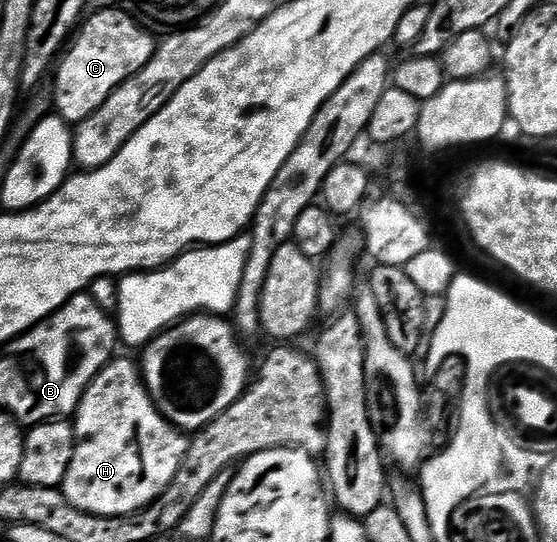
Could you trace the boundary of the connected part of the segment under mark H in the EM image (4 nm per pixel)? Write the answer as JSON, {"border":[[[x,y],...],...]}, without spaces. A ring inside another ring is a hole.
{"border":[[[112,358],[108,364],[93,378],[93,382],[85,390],[85,394],[81,398],[78,408],[73,413],[73,423],[75,425],[75,449],[73,450],[73,458],[69,462],[69,470],[65,474],[61,490],[65,494],[65,498],[69,498],[69,502],[73,506],[77,506],[77,510],[85,510],[94,516],[128,516],[137,510],[141,510],[145,506],[149,506],[156,500],[165,490],[165,486],[169,486],[169,482],[173,482],[173,474],[177,474],[177,466],[181,466],[181,458],[185,458],[185,450],[187,449],[188,437],[184,435],[175,425],[169,423],[167,419],[159,413],[159,408],[151,400],[151,396],[147,393],[147,385],[143,383],[143,374],[138,363],[135,364],[131,360],[119,360],[120,358]]]}

